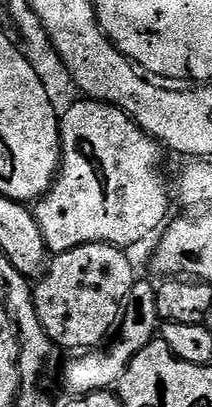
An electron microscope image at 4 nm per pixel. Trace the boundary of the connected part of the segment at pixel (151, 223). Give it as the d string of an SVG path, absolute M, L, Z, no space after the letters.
M78 98L78 101L67 112L63 111L61 113L58 129L60 130L60 142L62 143L62 163L58 165L58 174L54 178L53 186L36 201L32 208L36 222L40 226L40 234L51 253L67 252L76 246L84 246L85 244L114 244L117 248L130 250L133 244L148 239L150 235L153 237L167 223L168 217L171 215L169 212L170 200L172 204L172 188L171 185L170 188L166 185L166 176L162 173L164 149L157 140L152 139L145 132L141 124L137 124L124 110L106 104L103 100Z

